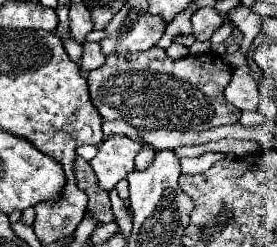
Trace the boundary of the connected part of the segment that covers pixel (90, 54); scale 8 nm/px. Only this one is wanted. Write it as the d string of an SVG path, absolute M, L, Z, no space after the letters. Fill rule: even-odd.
M88 42L88 44L84 44L84 56L82 56L82 60L80 60L80 68L82 68L84 72L90 72L90 70L94 70L94 68L100 68L100 66L104 64L104 60L106 60L106 56L102 54L98 42Z

